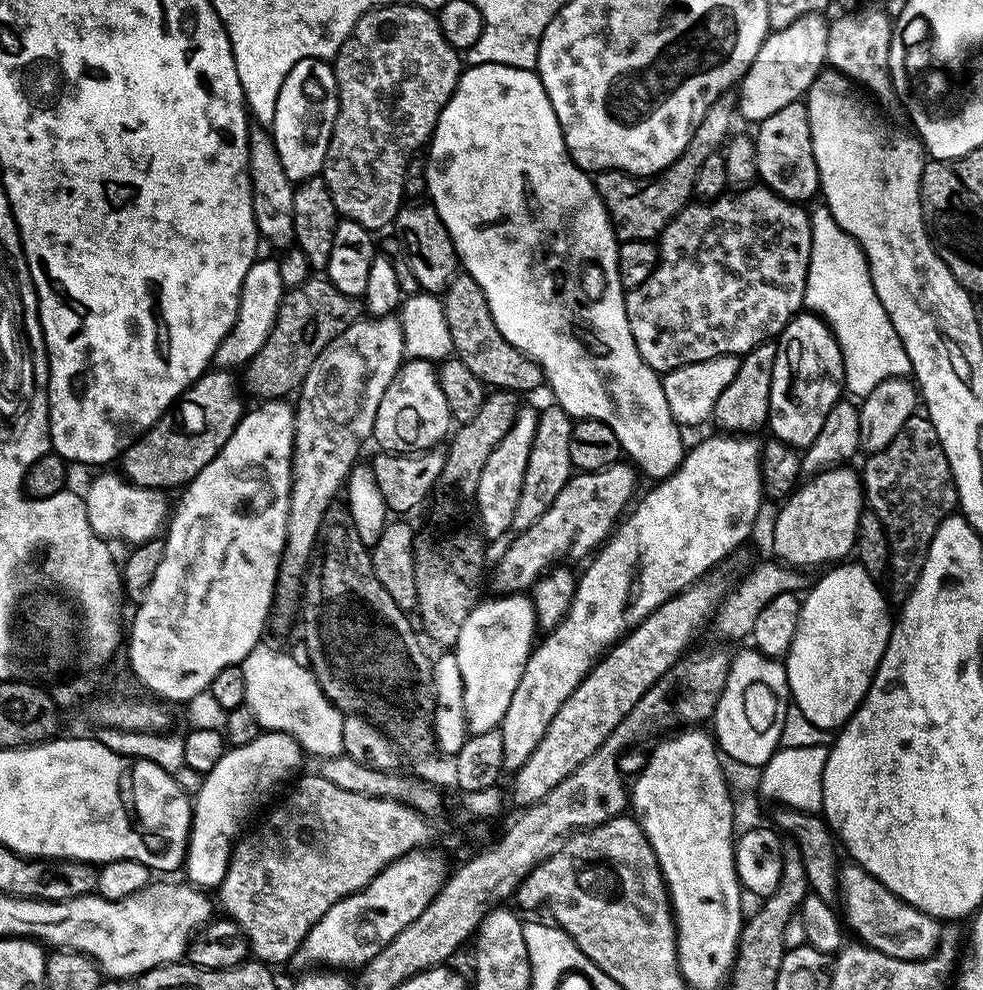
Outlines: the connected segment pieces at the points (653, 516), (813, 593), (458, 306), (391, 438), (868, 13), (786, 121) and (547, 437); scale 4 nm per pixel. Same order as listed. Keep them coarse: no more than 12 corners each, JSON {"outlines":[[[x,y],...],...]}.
{"outlines":[[[716,434],[635,501],[498,731],[534,754],[596,661],[731,557],[761,441]],[[840,562],[803,597],[791,703],[839,730],[894,623],[875,575]],[[457,274],[442,293],[455,359],[486,386],[545,383],[498,330],[484,291]],[[405,359],[372,431],[386,452],[435,448],[453,423],[438,368]],[[893,17],[833,19],[827,67],[877,101],[893,99]],[[807,103],[754,132],[763,187],[793,202],[820,192]],[[538,415],[522,478],[517,533],[533,526],[574,475],[573,417]]]}

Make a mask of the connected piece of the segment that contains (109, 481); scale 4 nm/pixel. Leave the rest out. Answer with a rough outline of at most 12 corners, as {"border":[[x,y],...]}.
{"border":[[104,470],[82,496],[96,536],[157,539],[170,516],[158,488]]}

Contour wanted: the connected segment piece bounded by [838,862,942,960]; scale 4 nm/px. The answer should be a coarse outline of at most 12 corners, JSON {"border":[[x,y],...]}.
{"border":[[855,862],[838,904],[857,941],[921,960],[941,921],[895,896]]}

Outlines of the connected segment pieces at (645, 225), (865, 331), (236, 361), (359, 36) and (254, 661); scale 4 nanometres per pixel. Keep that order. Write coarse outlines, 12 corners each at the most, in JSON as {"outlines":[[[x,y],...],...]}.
{"outlines":[[[722,93],[669,168],[595,173],[621,241],[655,241],[733,131]],[[820,206],[804,308],[863,398],[912,363],[874,290],[868,260]],[[272,260],[246,270],[215,367],[243,369],[262,350],[284,303]],[[400,8],[334,57],[322,178],[343,219],[389,227],[407,164],[454,94],[461,53]],[[266,644],[239,665],[261,729],[341,755],[345,715]]]}

